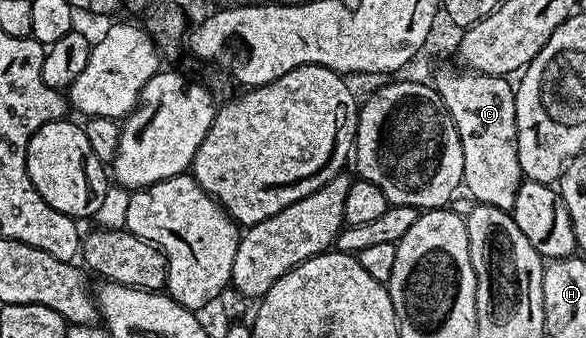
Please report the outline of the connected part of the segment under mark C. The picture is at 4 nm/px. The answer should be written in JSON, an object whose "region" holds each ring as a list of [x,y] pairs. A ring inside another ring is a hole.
{"region":[[[467,68],[438,70],[432,78],[434,89],[456,124],[460,148],[464,148],[464,190],[474,197],[475,203],[510,212],[524,175],[518,159],[515,87],[508,83],[505,77],[474,73]]]}

